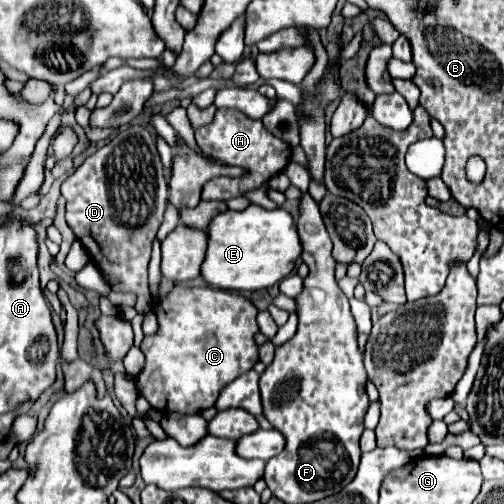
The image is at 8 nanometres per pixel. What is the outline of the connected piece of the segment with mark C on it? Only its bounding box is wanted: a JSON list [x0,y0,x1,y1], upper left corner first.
[136,286,260,414]

